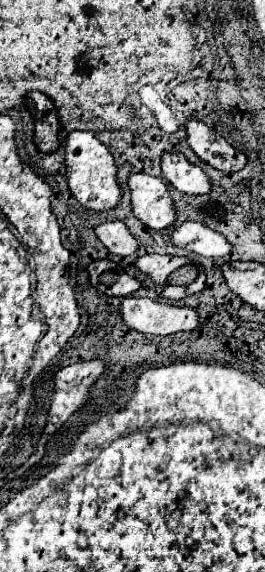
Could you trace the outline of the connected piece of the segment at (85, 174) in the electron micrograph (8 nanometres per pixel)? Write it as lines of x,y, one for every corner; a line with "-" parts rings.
71,131
65,139
65,169
71,195
87,209
109,211
121,201
121,189
117,185
117,167
109,149
89,131

